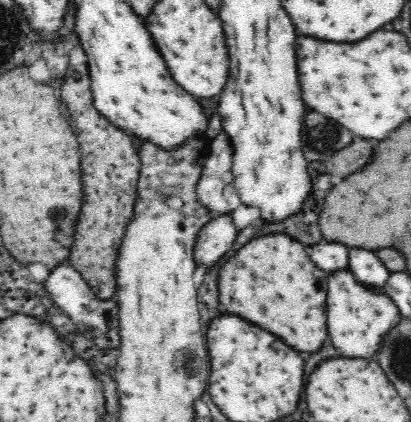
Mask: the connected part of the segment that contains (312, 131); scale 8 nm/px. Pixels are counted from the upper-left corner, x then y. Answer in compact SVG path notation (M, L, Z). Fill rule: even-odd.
M316 111L305 114L301 144L304 157L309 161L328 161L334 153L348 147L354 141L354 135L338 125L334 119L328 119Z

